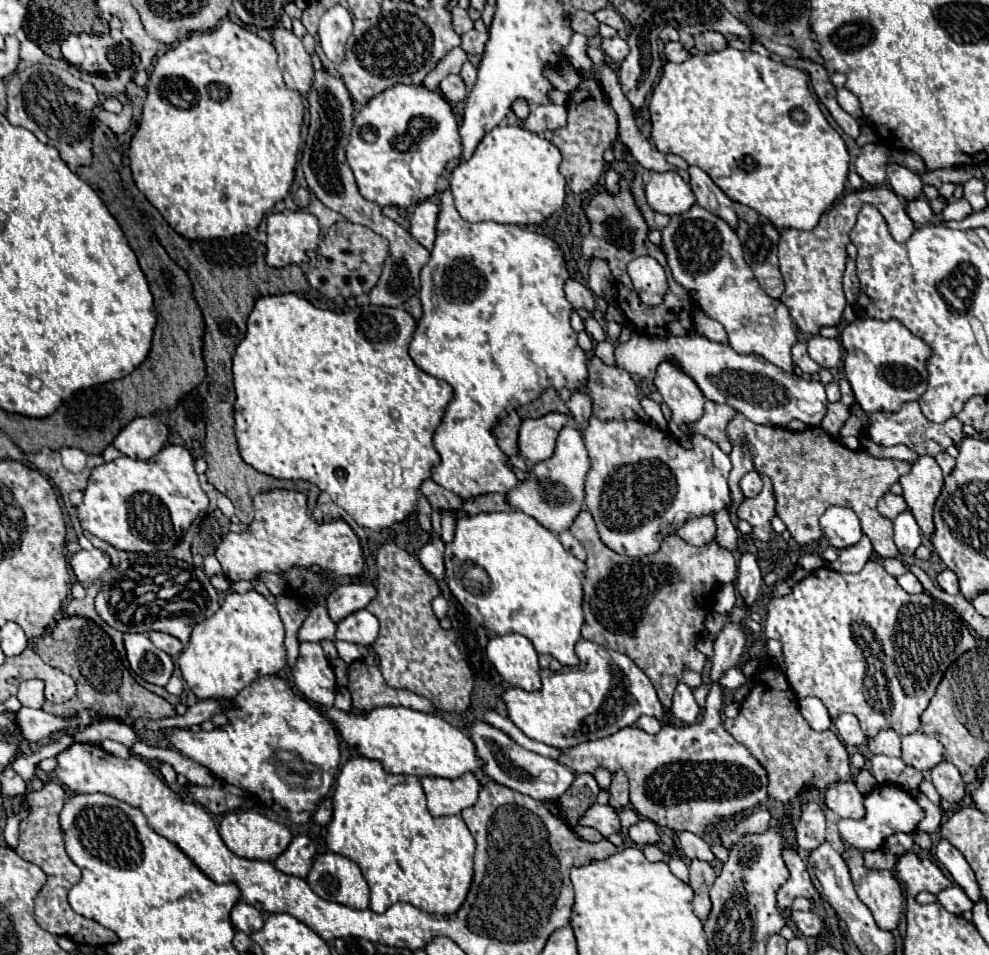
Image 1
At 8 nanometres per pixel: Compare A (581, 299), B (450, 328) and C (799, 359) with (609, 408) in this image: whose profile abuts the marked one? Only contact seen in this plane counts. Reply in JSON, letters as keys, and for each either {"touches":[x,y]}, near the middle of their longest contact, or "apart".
{"A":"apart","B":{"touches":[587,371]},"C":"apart"}

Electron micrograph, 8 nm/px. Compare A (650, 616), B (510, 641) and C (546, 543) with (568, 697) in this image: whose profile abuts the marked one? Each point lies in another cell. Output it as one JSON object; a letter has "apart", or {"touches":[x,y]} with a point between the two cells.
{"A":{"touches":[634,664]},"B":{"touches":[527,690]},"C":{"touches":[576,656]}}

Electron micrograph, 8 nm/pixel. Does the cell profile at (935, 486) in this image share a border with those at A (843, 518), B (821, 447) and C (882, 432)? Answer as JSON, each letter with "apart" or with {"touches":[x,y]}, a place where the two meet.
{"A":"apart","B":{"touches":[906,474]},"C":{"touches":[928,454]}}

